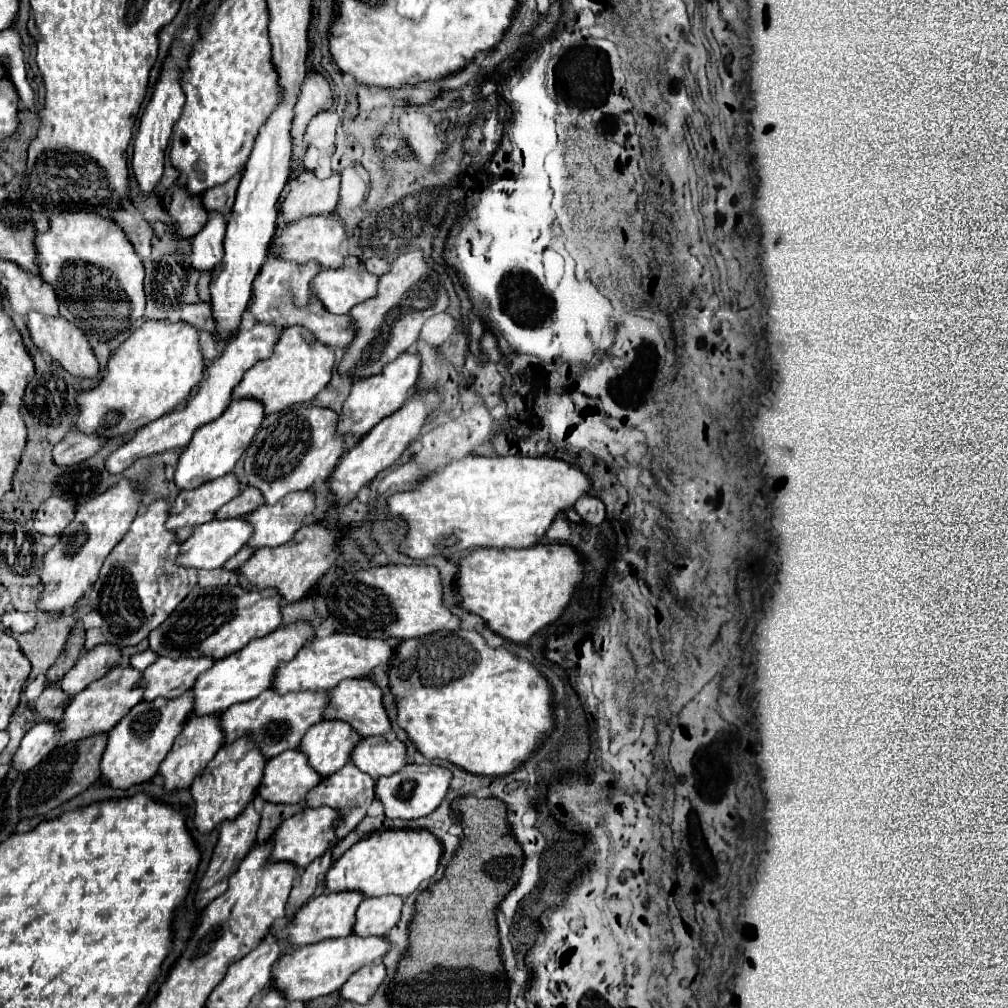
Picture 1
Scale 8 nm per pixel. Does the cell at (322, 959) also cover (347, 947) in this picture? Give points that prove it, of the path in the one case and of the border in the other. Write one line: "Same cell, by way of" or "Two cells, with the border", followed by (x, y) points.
Same cell, by way of (335, 956)

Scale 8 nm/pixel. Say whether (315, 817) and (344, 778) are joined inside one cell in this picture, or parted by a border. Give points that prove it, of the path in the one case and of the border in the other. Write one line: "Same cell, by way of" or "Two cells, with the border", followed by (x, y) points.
Two cells, with the border (303, 807), (319, 808), (320, 806), (324, 805), (333, 808), (335, 811), (337, 811), (337, 813), (339, 813), (338, 823), (335, 829), (336, 843)

